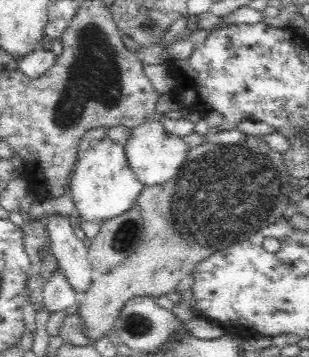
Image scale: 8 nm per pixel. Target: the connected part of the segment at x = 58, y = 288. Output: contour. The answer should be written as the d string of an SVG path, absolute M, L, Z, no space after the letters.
M58 269L43 283L41 295L42 303L50 313L63 312L67 307L75 304L76 291L67 282L65 275Z

